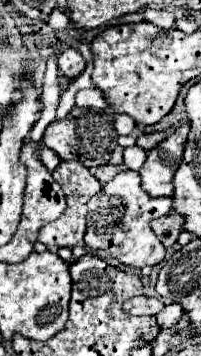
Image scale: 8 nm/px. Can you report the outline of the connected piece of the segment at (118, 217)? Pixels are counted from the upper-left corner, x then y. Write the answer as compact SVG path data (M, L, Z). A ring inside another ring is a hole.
M132 170L118 172L114 180L104 184L104 188L88 200L88 230L84 242L88 248L106 248L112 252L120 264L126 266L156 266L164 260L166 248L152 232L150 222L154 218L166 216L172 210L172 198L152 198L140 188L140 174Z

